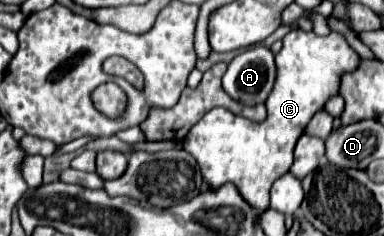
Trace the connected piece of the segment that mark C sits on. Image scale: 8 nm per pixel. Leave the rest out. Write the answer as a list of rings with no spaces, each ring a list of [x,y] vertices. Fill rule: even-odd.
[[[301,28],[289,30],[289,34],[283,38],[283,48],[277,54],[277,80],[273,86],[273,92],[267,98],[267,118],[265,122],[257,124],[243,116],[235,116],[229,110],[213,108],[203,116],[199,124],[195,124],[189,134],[183,140],[183,150],[195,156],[199,162],[199,168],[203,172],[203,180],[211,184],[211,188],[219,188],[227,182],[233,182],[239,186],[239,192],[243,192],[243,198],[251,202],[257,210],[269,208],[269,190],[277,178],[289,172],[293,164],[293,150],[301,134],[305,132],[305,126],[309,120],[325,108],[327,100],[339,94],[339,80],[343,74],[349,74],[357,70],[361,64],[361,56],[349,46],[347,38],[335,30],[331,30],[327,36],[317,36],[315,32],[305,32]]]

